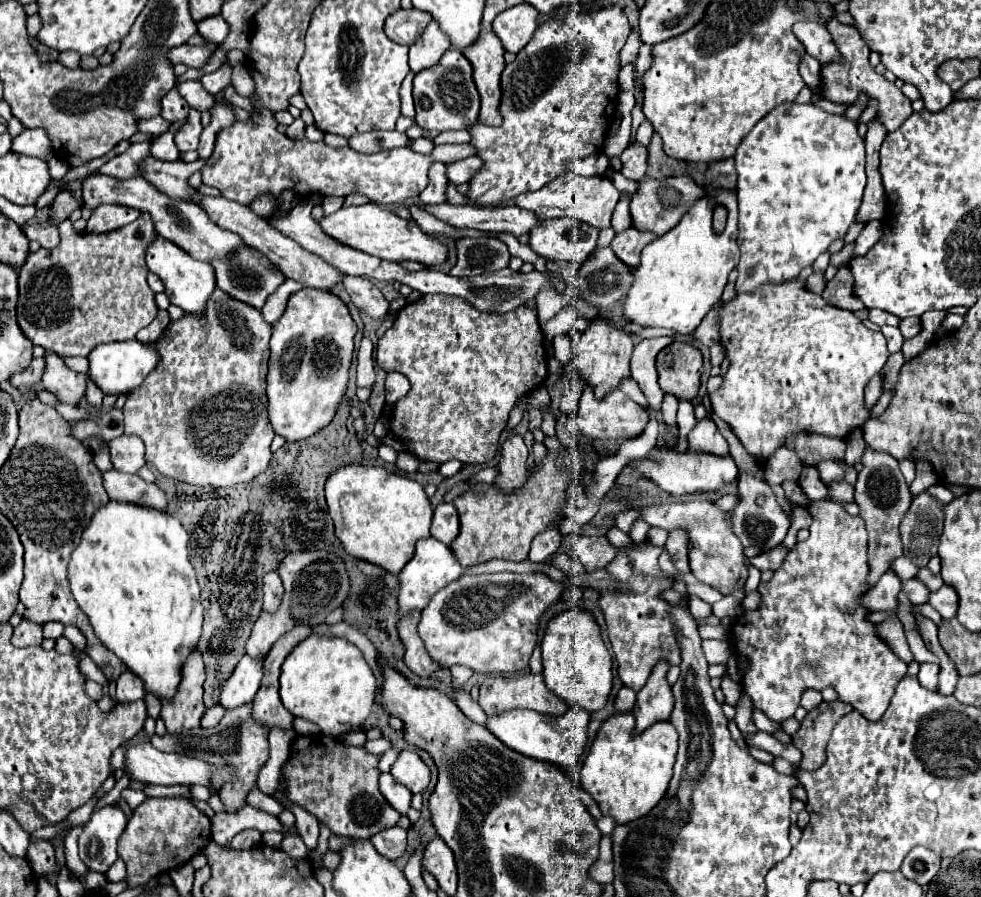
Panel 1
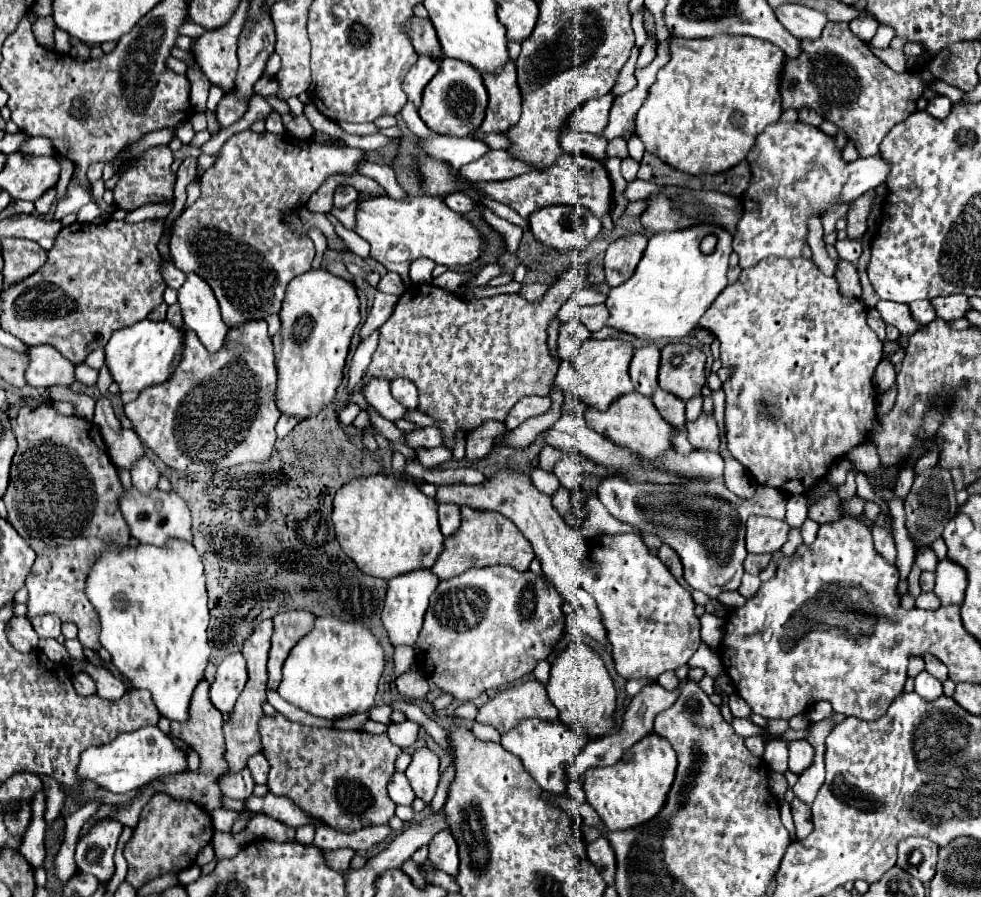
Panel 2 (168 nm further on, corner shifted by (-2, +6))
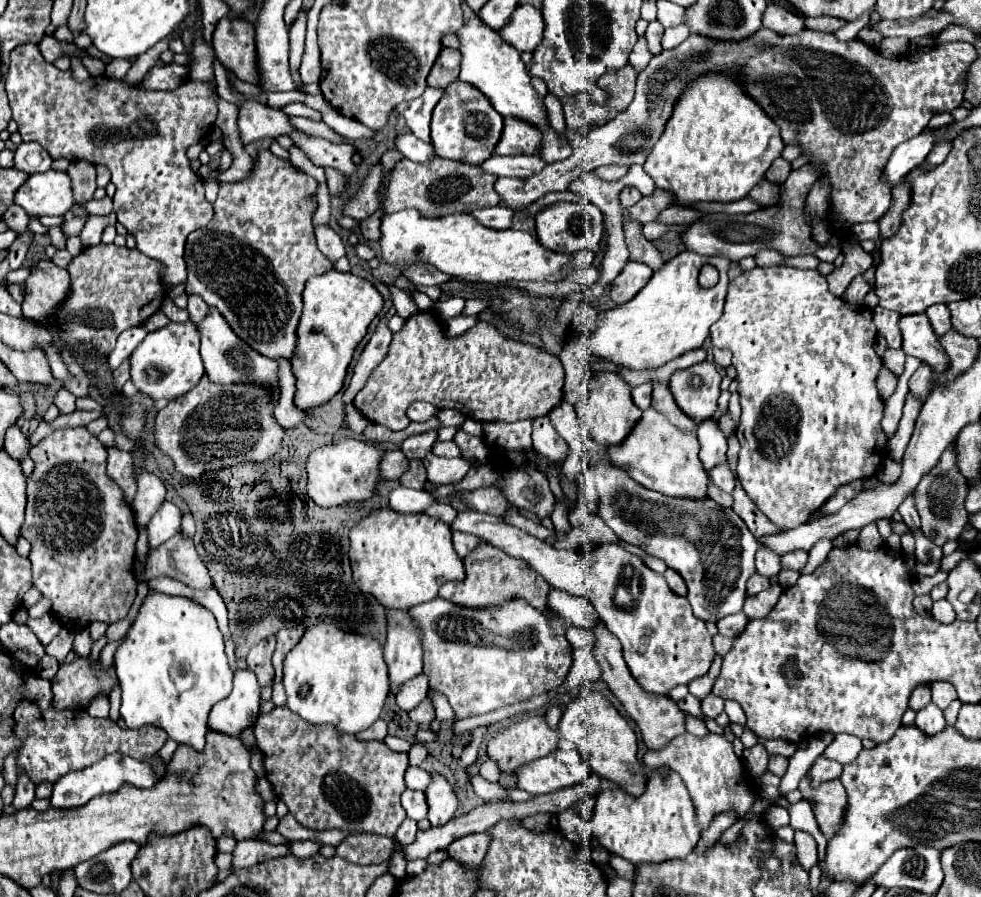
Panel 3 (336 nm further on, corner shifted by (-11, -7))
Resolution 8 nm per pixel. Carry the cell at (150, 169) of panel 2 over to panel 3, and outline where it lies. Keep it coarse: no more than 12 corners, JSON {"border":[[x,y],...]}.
{"border":[[37,44],[5,90],[25,142],[111,170],[117,220],[187,278],[213,206],[185,156],[215,84],[77,82]]}

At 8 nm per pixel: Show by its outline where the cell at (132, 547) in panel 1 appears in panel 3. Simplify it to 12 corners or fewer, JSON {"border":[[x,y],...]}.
{"border":[[149,590],[113,660],[127,728],[205,746],[217,618]]}

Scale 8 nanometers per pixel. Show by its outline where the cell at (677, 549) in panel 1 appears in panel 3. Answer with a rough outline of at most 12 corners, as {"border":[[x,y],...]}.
{"border":[[671,568],[665,570],[665,580],[679,596],[687,594],[685,580]]}

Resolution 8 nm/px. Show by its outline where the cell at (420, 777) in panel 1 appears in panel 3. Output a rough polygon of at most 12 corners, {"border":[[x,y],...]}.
{"border":[[439,772],[425,790],[431,826],[453,818],[457,796]]}

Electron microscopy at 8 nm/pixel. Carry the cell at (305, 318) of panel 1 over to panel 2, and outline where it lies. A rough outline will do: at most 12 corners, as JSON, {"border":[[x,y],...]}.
{"border":[[288,283],[272,339],[282,413],[334,401],[360,323],[356,285]]}

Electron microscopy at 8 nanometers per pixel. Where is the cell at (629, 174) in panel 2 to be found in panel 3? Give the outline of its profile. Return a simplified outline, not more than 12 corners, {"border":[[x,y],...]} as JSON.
{"border":[[633,186],[623,188],[619,194],[621,206],[631,208],[643,198]]}

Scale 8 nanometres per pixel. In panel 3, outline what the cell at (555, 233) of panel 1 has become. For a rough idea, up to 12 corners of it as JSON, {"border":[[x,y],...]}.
{"border":[[553,204],[535,216],[539,244],[573,254],[599,250],[593,204]]}

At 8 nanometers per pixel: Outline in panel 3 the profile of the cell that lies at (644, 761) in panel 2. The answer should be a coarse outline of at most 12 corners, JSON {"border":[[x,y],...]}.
{"border":[[677,772],[599,792],[593,838],[633,864],[701,838]]}

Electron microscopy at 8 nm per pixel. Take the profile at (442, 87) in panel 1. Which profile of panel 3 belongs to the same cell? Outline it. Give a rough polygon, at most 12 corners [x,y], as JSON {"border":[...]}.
{"border":[[455,80],[433,110],[437,156],[477,166],[503,116]]}

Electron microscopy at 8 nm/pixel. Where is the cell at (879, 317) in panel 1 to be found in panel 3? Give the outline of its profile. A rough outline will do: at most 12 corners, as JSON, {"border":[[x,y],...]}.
{"border":[[925,314],[899,318],[903,352],[937,372],[947,356]]}

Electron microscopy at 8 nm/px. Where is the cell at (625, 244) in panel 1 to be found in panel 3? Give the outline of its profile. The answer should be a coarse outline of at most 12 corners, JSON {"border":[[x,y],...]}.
{"border":[[629,260],[611,284],[615,304],[631,300],[653,270]]}

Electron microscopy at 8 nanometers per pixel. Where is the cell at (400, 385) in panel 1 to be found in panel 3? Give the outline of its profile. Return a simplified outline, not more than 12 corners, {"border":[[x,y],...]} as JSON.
{"border":[[411,402],[407,418],[427,422],[439,412],[429,402]]}

